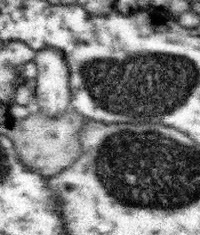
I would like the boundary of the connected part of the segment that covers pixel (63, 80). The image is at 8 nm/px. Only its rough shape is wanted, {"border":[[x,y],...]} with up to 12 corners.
{"border":[[57,49],[35,54],[34,98],[48,117],[71,106],[69,66]]}

